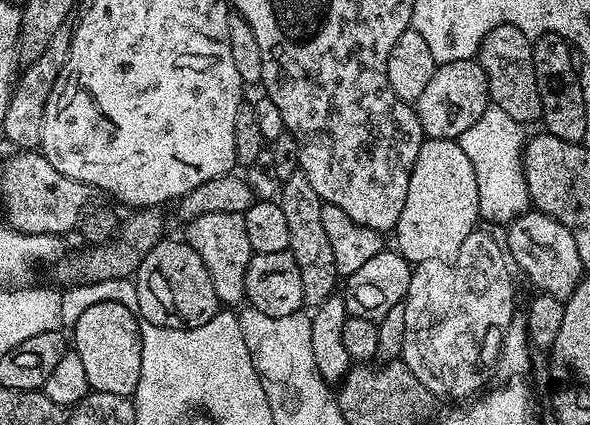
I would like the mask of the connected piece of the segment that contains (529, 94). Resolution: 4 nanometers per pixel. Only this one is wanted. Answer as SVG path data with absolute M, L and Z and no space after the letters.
M517 23L501 24L493 28L478 47L478 64L487 75L489 103L504 110L509 117L523 126L541 121L542 107L540 94L536 90L536 70L534 69L534 46L531 37L526 37L518 29Z

